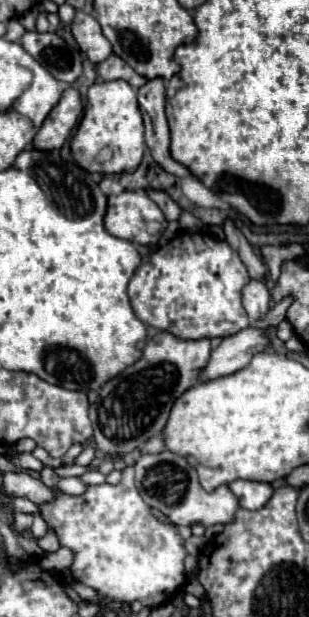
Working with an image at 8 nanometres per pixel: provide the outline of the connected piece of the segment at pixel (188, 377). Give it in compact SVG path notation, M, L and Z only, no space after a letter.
M159 332L143 350L143 358L109 380L97 396L97 402L89 408L89 420L93 424L93 438L101 452L111 456L123 456L141 448L149 438L159 434L169 418L169 410L175 400L197 384L197 370L201 370L211 350L211 340L183 340L171 332Z

